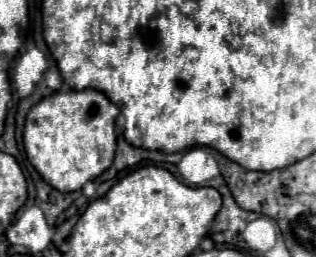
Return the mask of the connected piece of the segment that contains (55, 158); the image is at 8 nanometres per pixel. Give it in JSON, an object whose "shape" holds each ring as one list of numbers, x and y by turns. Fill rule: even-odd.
{"shape":[[58,90,38,104,34,104,24,122,24,150,30,164,40,172,46,184,60,192,80,190,88,180,100,176,114,158,116,150,116,132,114,120,118,116,118,106,114,106,102,92,98,90]]}

